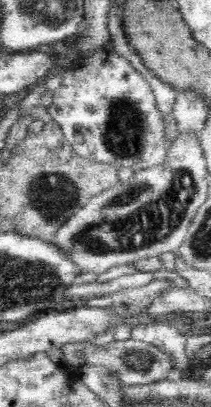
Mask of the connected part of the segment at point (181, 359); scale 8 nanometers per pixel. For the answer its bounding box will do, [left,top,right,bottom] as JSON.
[130,322,190,371]

